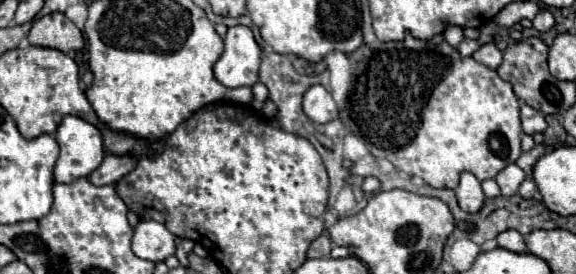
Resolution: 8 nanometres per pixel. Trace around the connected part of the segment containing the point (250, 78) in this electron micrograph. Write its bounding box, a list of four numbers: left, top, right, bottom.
[214,25,260,87]

